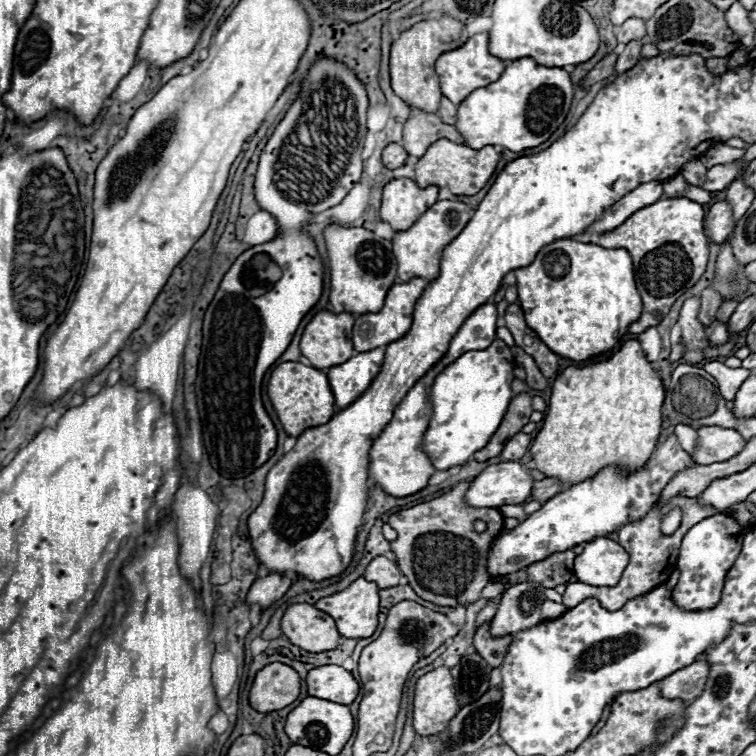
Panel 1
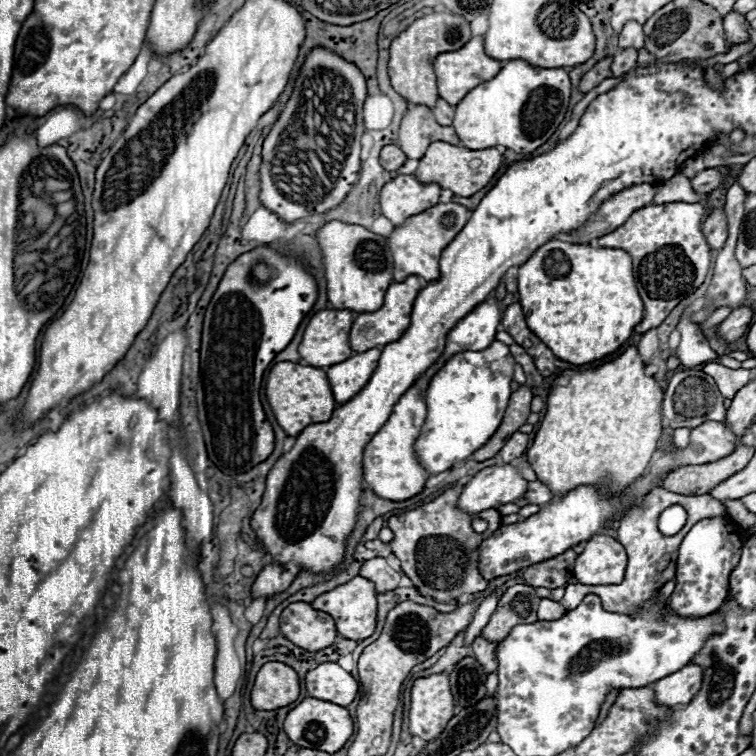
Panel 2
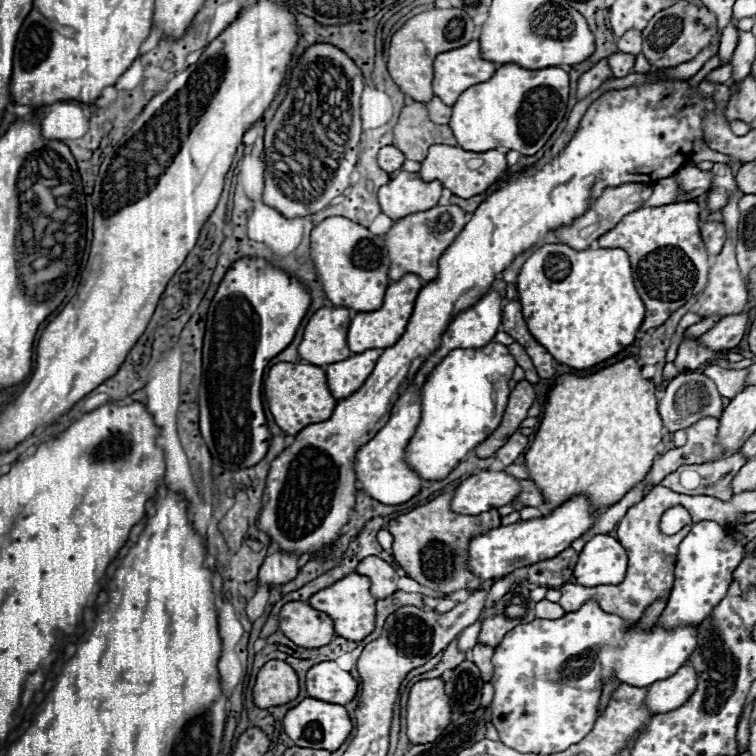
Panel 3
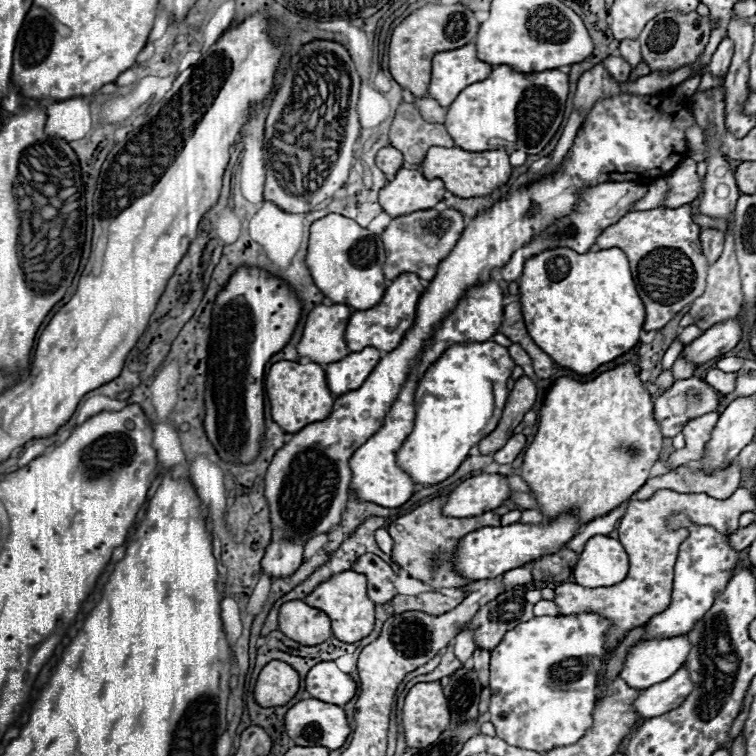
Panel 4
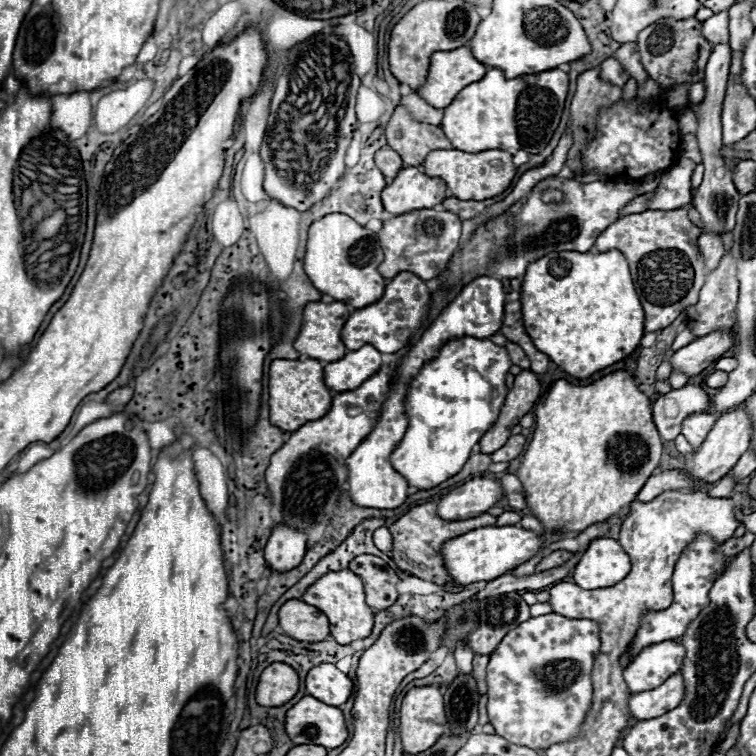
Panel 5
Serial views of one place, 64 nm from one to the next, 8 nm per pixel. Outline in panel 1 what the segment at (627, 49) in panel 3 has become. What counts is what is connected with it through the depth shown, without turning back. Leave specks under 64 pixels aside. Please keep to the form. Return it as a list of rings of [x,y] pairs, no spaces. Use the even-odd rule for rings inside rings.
[[[628,18],[620,28],[618,28],[618,42],[628,44],[632,40],[642,40],[646,36],[644,20],[640,18]]]

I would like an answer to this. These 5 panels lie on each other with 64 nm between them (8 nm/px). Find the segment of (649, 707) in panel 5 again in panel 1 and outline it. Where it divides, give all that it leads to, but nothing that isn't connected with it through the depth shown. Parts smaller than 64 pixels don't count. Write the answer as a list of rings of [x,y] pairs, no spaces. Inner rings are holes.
[[[702,660],[690,664],[682,670],[676,670],[674,674],[660,680],[660,694],[668,700],[692,702],[702,692],[708,670],[710,670],[710,666],[706,666],[706,662],[702,662]]]

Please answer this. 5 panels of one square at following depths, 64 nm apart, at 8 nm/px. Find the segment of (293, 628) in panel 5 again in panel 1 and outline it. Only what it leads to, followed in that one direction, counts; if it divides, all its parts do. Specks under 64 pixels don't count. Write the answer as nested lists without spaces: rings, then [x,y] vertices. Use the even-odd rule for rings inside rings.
[[[292,604],[282,616],[284,636],[302,650],[334,650],[340,634],[334,620],[312,604]]]

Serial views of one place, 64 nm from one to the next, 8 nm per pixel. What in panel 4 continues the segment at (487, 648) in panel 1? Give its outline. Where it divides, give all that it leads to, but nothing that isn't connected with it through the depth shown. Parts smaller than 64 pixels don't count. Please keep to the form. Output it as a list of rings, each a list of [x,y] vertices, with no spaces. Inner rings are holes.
[[[476,650],[472,654],[472,662],[474,662],[474,670],[478,674],[478,680],[482,684],[482,688],[488,686],[488,664],[490,664],[490,652],[488,650]]]

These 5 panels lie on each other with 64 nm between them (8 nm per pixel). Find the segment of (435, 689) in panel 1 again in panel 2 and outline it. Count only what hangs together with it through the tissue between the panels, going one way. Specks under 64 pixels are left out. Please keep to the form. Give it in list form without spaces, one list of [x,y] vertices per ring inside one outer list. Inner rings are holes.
[[[446,674],[418,678],[410,692],[410,734],[426,742],[438,738],[454,716],[454,702]]]

